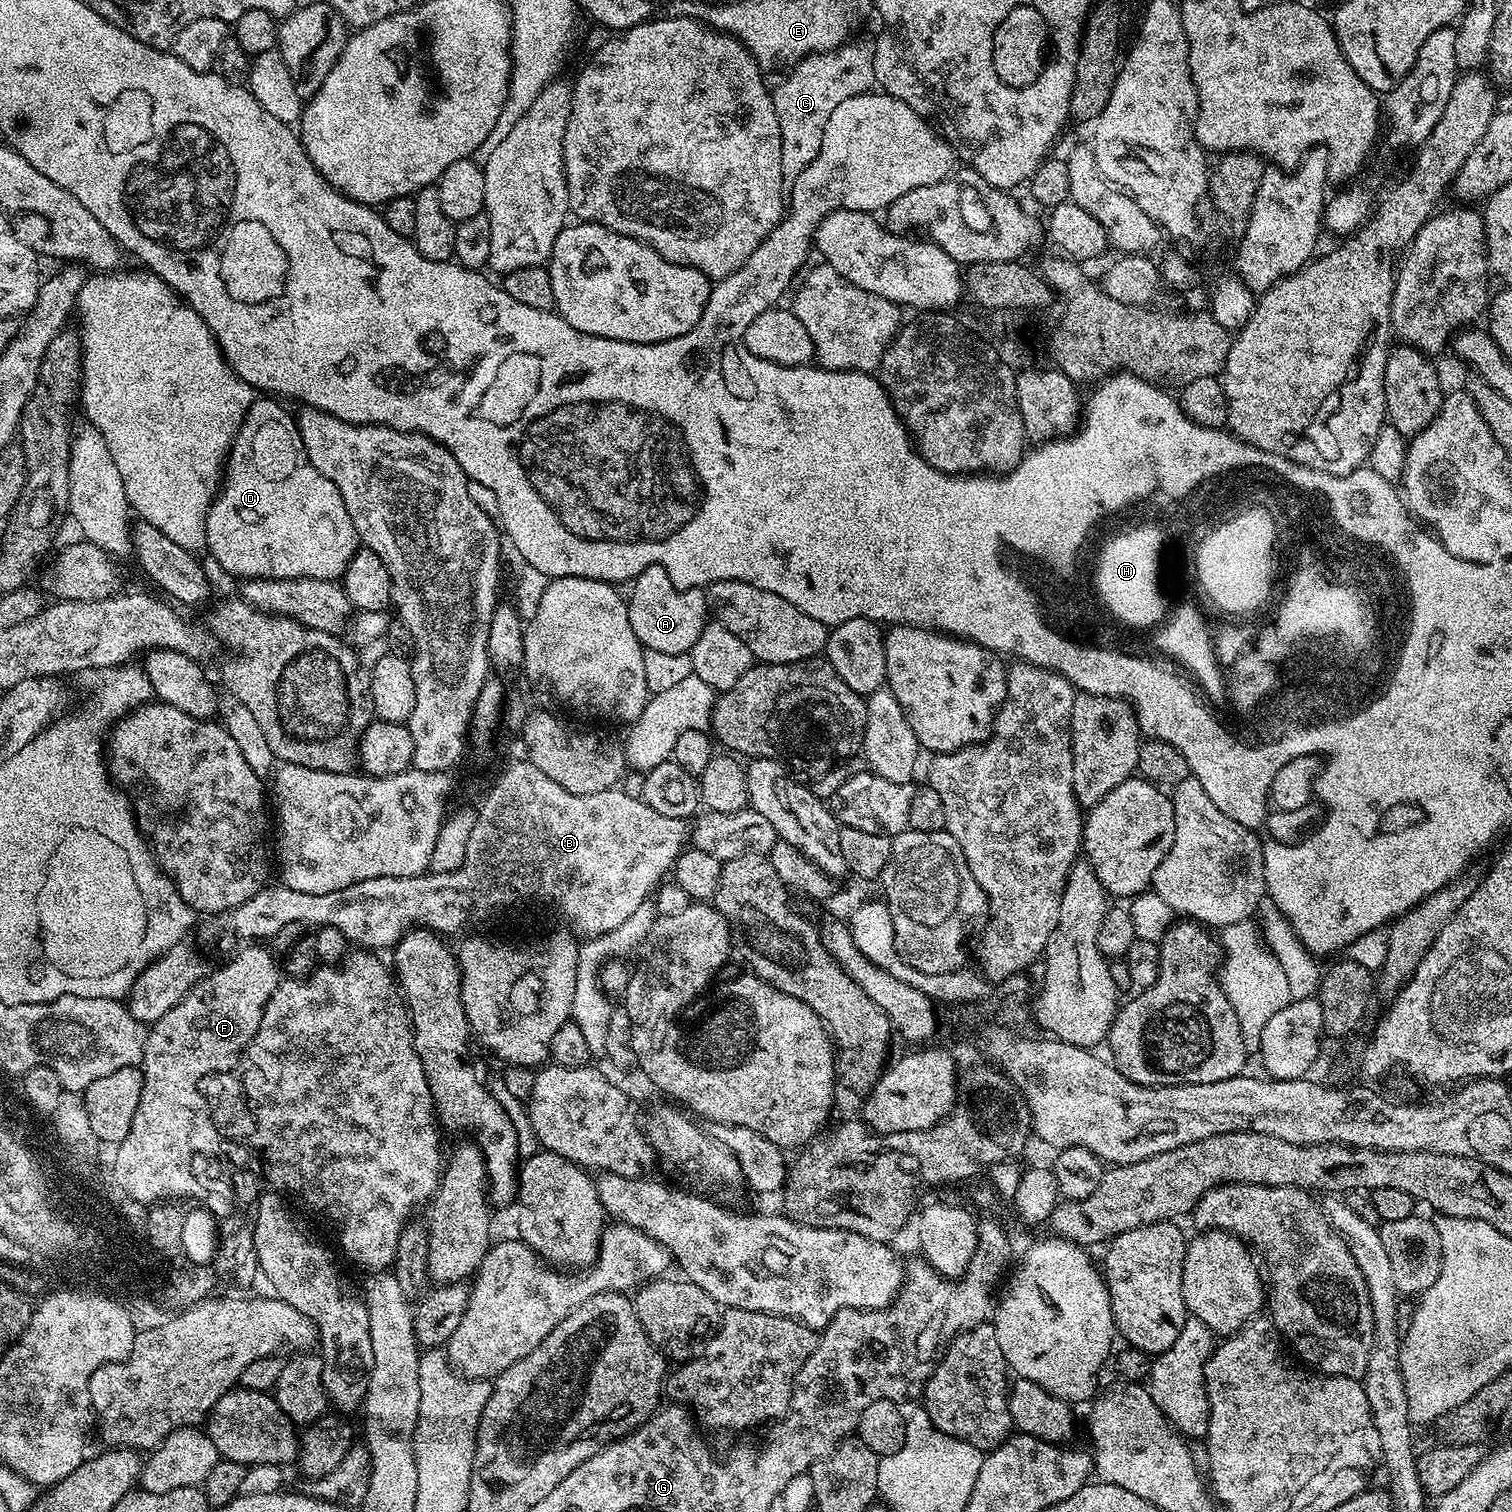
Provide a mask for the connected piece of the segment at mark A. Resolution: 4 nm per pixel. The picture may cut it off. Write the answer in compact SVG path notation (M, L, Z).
M652 564L631 581L632 597L627 597L630 626L638 634L641 644L649 653L661 652L664 656L680 656L691 653L698 634L702 634L710 620L708 597L703 587L679 588L670 582L670 574L661 564Z

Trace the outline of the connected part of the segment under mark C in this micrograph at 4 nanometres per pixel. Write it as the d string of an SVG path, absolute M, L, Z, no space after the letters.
M845 42L829 52L815 52L813 56L806 57L799 64L792 65L785 75L789 76L777 88L771 89L774 110L778 114L778 126L782 134L782 186L785 190L791 190L798 176L818 157L822 147L822 134L825 133L830 114L846 99L873 91L876 84L873 45L852 43Z

